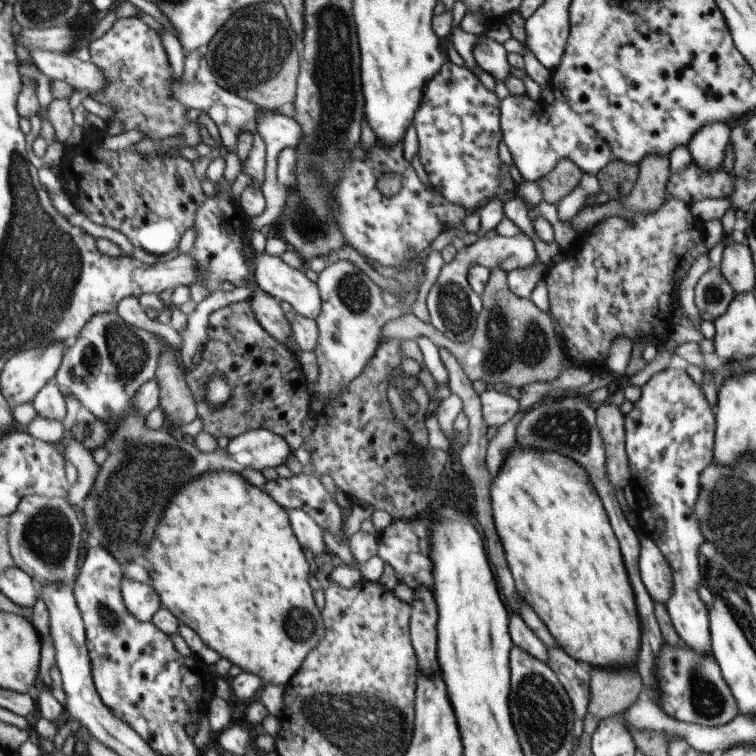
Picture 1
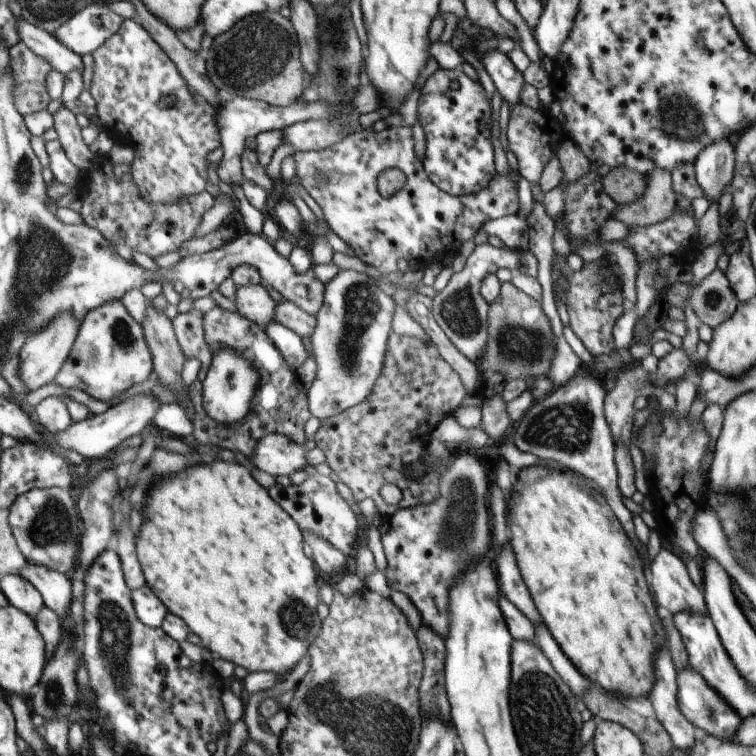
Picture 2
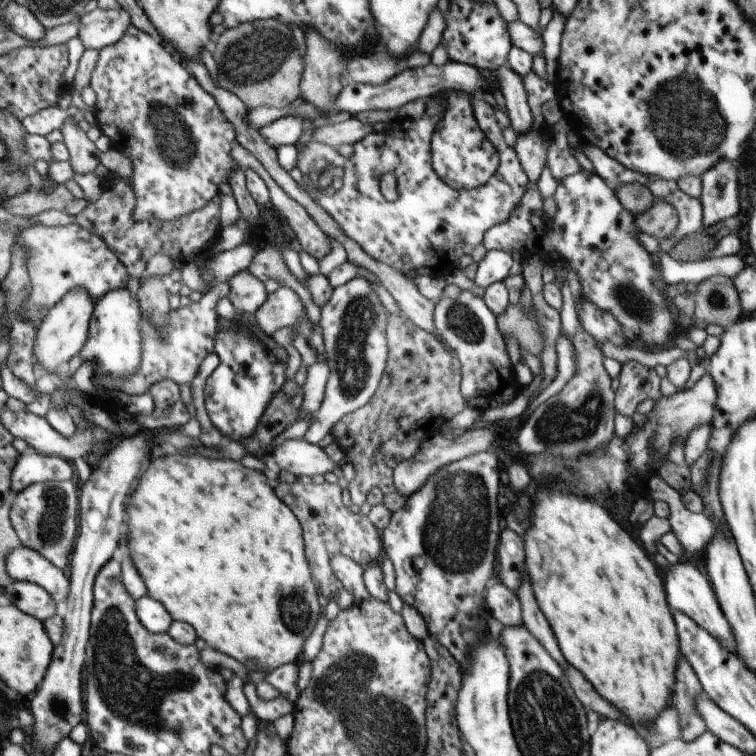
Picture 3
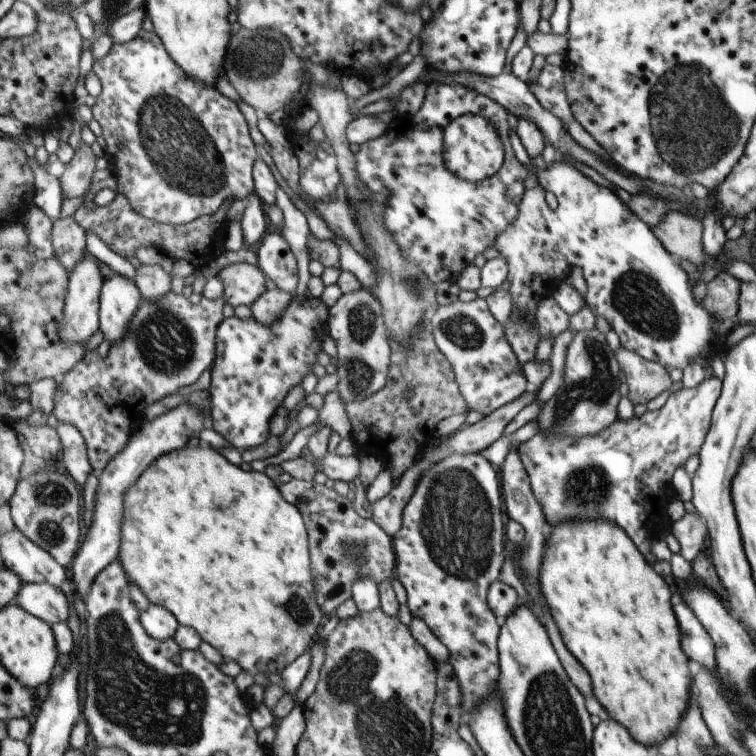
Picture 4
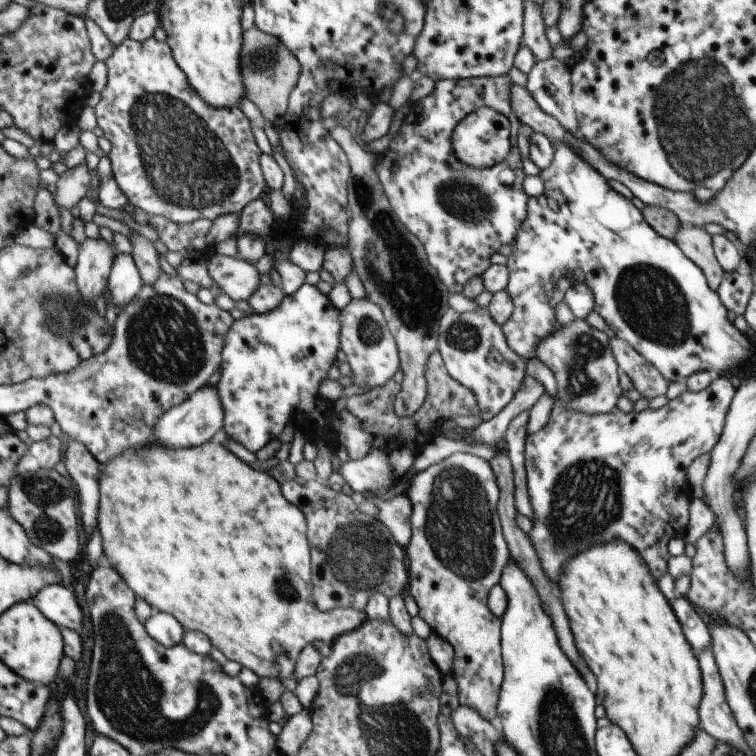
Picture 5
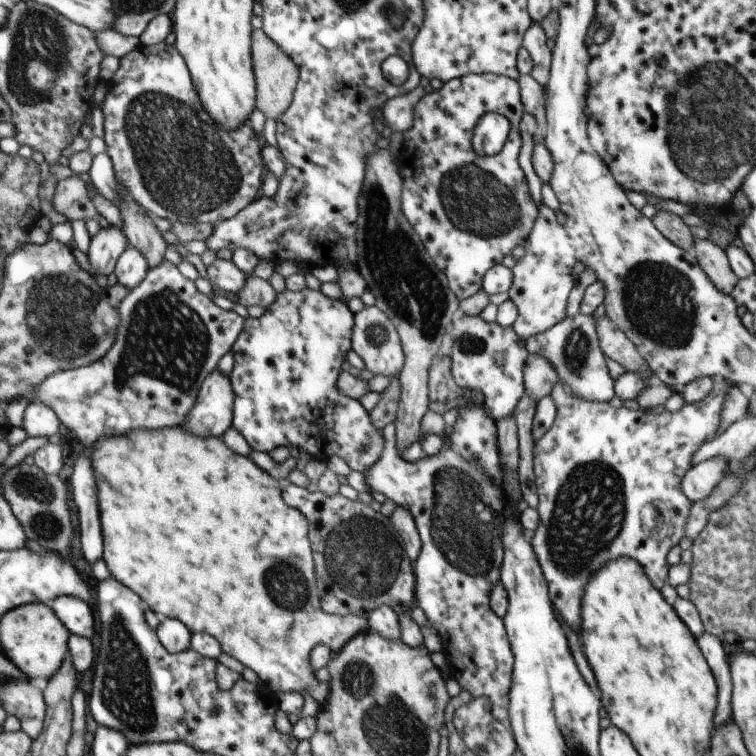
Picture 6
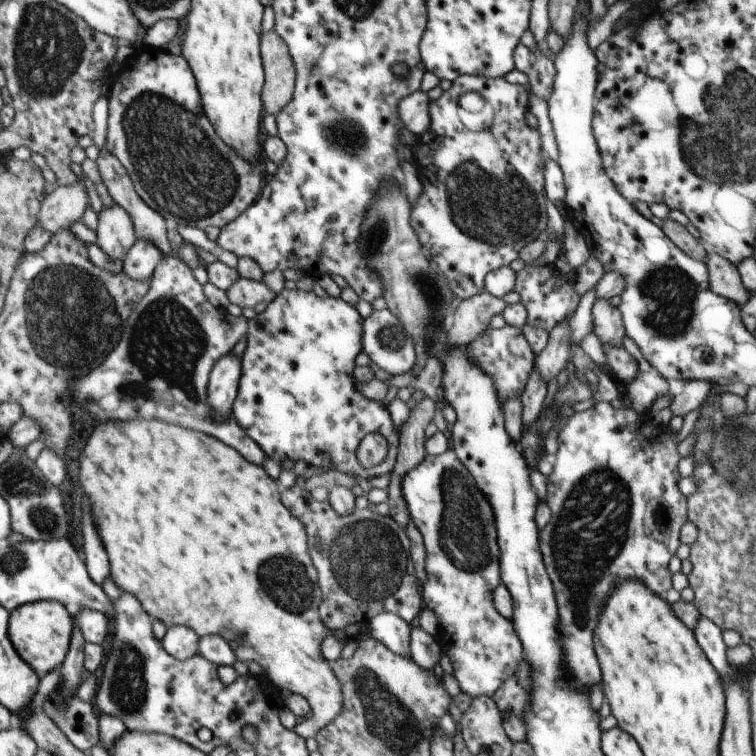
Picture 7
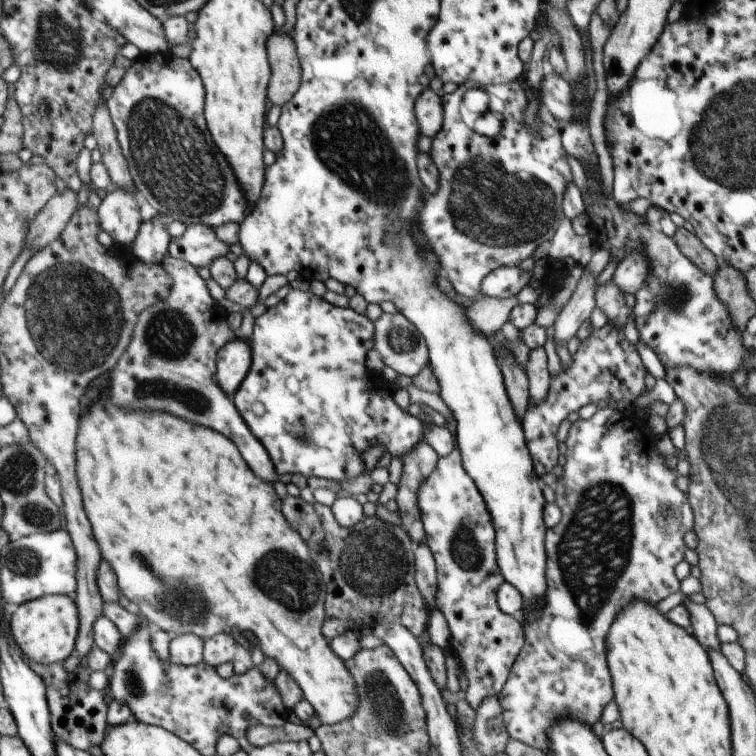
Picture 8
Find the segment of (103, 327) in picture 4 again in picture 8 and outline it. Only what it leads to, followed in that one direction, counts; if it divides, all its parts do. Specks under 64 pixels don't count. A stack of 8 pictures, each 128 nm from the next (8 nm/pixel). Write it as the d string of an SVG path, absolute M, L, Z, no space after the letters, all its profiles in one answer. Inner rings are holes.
M160 213L141 222L132 247L136 258L145 263L161 264L168 255L172 239L168 233L169 222L168 218Z

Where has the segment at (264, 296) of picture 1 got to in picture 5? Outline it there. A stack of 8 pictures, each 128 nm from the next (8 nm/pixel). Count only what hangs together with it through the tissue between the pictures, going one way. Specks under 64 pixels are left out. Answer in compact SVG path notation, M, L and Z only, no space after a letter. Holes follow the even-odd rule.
M212 254L206 263L213 282L234 302L248 300L261 283L255 265L236 256Z

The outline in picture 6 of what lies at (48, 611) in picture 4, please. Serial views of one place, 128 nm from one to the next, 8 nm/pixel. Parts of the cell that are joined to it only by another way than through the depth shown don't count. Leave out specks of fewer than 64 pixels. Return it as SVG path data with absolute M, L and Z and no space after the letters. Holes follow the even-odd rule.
M62 595L52 601L51 607L73 635L87 639L94 636L93 610L87 602L73 596Z

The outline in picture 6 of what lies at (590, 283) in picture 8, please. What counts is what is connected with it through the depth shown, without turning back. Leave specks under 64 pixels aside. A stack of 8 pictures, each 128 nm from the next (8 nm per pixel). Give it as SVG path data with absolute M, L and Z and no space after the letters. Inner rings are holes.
M531 353L527 358L527 365L523 370L525 376L525 395L534 397L537 402L551 394L553 386L561 378L555 371L555 366L544 358L544 355Z

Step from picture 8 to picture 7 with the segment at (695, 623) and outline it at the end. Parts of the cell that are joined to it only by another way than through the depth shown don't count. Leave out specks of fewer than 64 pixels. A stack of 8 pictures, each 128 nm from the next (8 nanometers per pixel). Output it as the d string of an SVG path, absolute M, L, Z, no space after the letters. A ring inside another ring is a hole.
M701 616L693 630L700 648L721 677L736 679L734 668L726 660L726 644L722 641L723 630L709 618Z

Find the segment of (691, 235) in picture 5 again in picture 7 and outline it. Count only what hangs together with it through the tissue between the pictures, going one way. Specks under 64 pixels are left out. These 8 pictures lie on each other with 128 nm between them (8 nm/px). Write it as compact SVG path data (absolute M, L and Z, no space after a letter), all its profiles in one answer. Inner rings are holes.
M714 252L708 253L704 262L708 267L709 288L712 292L742 308L751 296L741 281L738 267Z

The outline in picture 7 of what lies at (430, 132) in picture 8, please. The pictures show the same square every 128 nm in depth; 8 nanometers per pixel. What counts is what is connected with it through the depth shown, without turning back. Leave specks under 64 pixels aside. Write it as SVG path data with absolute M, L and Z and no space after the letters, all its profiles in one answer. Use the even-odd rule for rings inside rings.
M416 91L403 98L399 104L399 117L404 126L419 136L424 134L431 125L429 115L430 99L427 92Z

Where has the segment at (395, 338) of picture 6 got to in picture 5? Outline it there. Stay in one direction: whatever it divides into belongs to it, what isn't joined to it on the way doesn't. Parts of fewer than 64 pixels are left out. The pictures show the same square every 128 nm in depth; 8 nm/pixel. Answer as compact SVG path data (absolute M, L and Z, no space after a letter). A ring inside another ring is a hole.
M367 298L352 299L340 311L341 349L346 353L356 384L369 386L369 390L386 384L401 368L399 350L392 336L384 313Z

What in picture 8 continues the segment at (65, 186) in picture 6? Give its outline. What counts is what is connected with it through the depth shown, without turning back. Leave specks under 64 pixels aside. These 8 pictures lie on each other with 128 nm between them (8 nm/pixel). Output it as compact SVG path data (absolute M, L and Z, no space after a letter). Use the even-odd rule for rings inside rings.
M68 189L52 197L28 229L24 246L39 251L54 242L78 210L77 201L77 193Z

